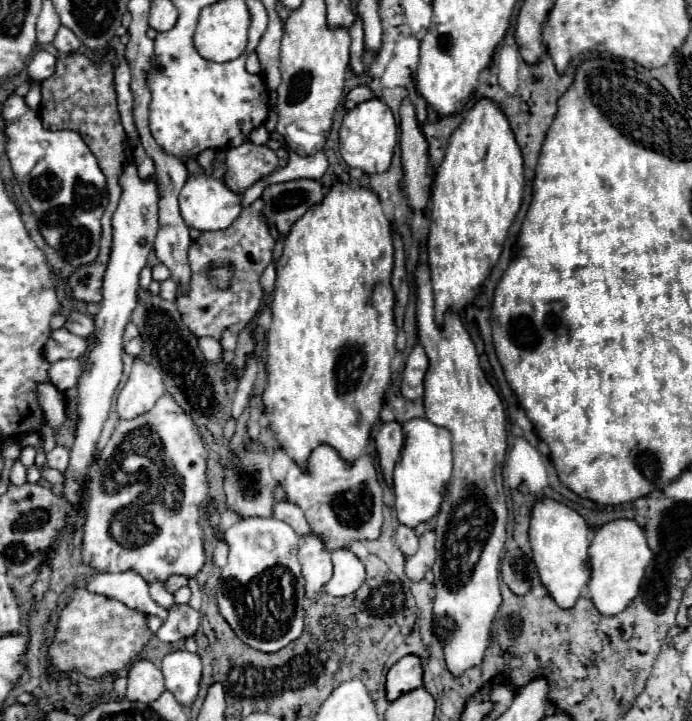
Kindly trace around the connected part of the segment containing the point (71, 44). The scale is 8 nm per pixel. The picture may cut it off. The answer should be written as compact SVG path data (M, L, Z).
M61 26L61 28L57 30L57 34L55 34L53 46L55 46L59 52L69 54L69 52L77 52L77 50L81 48L81 42L79 42L79 38L77 38L69 28Z

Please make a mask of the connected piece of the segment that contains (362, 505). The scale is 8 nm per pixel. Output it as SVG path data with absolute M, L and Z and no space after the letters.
M319 444L311 456L307 458L307 466L301 468L299 464L291 464L287 470L287 478L283 482L287 502L299 506L311 526L311 530L321 538L325 548L329 552L343 550L347 542L355 540L377 540L381 536L381 524L383 524L383 488L381 488L381 474L375 458L371 454L359 456L355 462L347 462L339 456L335 448L329 444Z

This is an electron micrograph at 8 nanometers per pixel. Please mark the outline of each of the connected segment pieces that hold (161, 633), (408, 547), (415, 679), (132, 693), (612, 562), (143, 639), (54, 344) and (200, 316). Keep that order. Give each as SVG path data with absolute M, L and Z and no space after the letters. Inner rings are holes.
M175 604L169 608L169 618L157 630L157 638L163 642L175 642L185 636L193 636L199 628L199 612L187 604Z
M401 524L401 526L397 528L395 538L397 538L397 546L399 546L399 550L401 550L405 556L413 556L413 554L417 552L417 536L415 536L413 528Z
M403 656L387 674L387 700L395 700L405 692L411 692L415 688L423 686L423 666L419 664L419 656Z
M135 660L127 672L127 698L153 702L165 690L161 670L149 660Z
M629 518L613 520L595 530L589 546L589 596L601 614L619 614L637 596L645 568L649 566L653 552L647 544L643 528Z
M79 588L73 592L71 602L61 612L57 634L49 646L51 664L61 672L77 670L89 678L117 674L135 660L149 638L151 630L147 628L145 614L127 608L123 602Z
M53 330L43 346L43 356L49 364L61 358L81 358L87 352L89 344L85 338L71 334L69 330Z
M255 200L249 208L241 210L241 216L229 228L217 232L203 232L189 248L189 262L193 270L191 288L187 296L179 294L177 308L187 328L199 338L211 336L215 340L221 340L221 334L225 330L239 334L241 330L245 330L245 326L249 324L249 320L261 304L263 292L259 286L259 278L263 270L271 264L271 252L275 246L275 240L269 234L269 226L259 214L261 208L263 200ZM207 264L233 264L233 284L227 290L217 290L209 286L203 296L203 270Z

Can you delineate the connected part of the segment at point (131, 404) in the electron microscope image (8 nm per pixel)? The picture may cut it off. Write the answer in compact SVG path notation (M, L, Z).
M135 358L129 380L117 396L117 414L121 420L143 416L143 412L149 412L163 394L165 388L161 372L141 358Z

